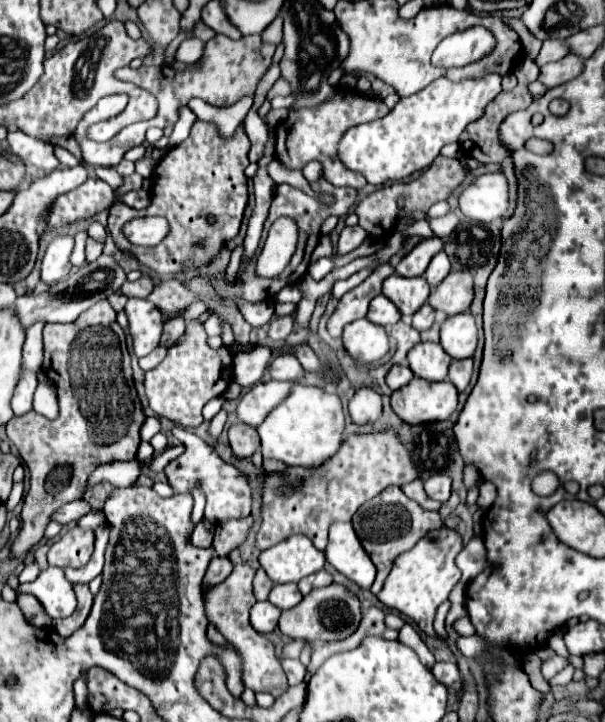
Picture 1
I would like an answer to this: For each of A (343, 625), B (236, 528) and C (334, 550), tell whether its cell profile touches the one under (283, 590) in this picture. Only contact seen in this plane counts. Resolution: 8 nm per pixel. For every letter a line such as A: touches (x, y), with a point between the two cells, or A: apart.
A: touches (294, 605)
B: apart
C: apart

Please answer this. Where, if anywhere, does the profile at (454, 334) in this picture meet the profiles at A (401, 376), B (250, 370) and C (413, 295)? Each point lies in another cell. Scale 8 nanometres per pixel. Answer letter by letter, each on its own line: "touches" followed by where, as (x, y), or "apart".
A: apart
B: apart
C: apart

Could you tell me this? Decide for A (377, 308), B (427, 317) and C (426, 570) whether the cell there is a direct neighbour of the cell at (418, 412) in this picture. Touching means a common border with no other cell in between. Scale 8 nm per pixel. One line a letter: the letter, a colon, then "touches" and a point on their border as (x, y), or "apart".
A: apart
B: apart
C: apart

